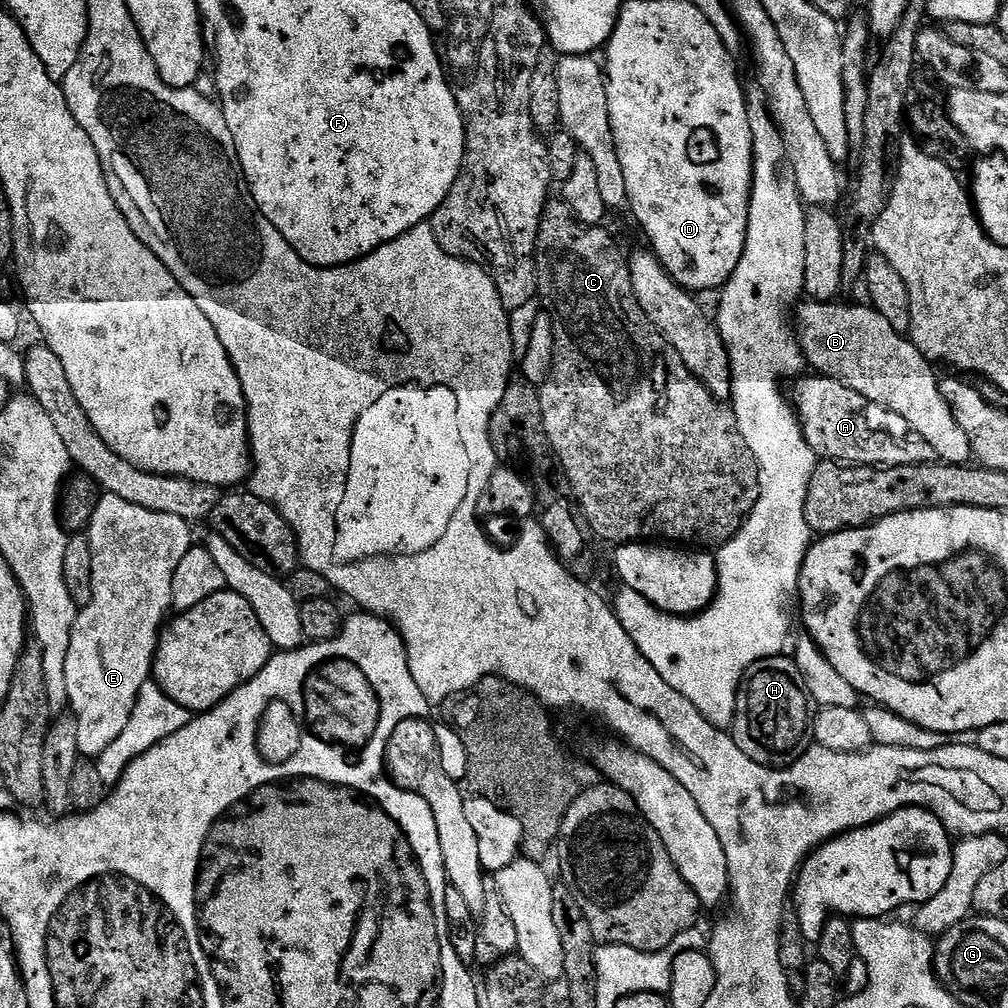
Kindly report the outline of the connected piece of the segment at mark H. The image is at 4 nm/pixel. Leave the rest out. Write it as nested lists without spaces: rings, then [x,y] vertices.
[[[781,654],[750,665],[737,698],[734,723],[736,743],[760,764],[780,766],[808,751],[813,732],[814,701],[808,695],[804,675],[795,659],[791,655]]]

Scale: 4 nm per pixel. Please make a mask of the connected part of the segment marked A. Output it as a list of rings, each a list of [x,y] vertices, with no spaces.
[[[811,374],[800,384],[800,404],[798,415],[804,429],[804,436],[817,457],[828,462],[863,466],[866,468],[893,468],[894,466],[910,466],[908,460],[896,460],[896,456],[884,456],[884,460],[876,460],[876,452],[884,448],[908,448],[908,444],[916,444],[916,448],[928,448],[928,452],[916,452],[916,456],[924,456],[924,464],[933,463],[937,459],[934,446],[922,438],[914,426],[902,414],[890,410],[873,400],[867,400],[858,390],[850,390],[840,380],[832,376]]]

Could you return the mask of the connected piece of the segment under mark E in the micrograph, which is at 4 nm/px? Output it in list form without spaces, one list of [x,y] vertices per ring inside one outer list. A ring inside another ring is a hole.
[[[104,494],[99,497],[96,513],[92,516],[90,525],[90,533],[92,532],[92,549],[90,548],[92,558],[92,599],[86,605],[89,624],[77,623],[75,630],[72,632],[72,649],[64,667],[64,684],[68,686],[68,700],[72,703],[73,710],[76,711],[74,719],[78,730],[81,757],[88,758],[88,756],[92,756],[92,758],[99,758],[111,743],[118,740],[122,732],[126,730],[126,726],[130,726],[138,694],[142,690],[142,686],[149,683],[150,677],[153,675],[162,629],[169,619],[168,612],[173,611],[172,591],[174,590],[174,578],[178,570],[178,564],[182,562],[182,558],[186,558],[188,551],[194,546],[192,532],[188,528],[191,528],[189,521],[178,518],[174,514],[158,514],[154,510],[134,506],[134,502],[126,502],[126,498],[118,498],[111,494]]]

